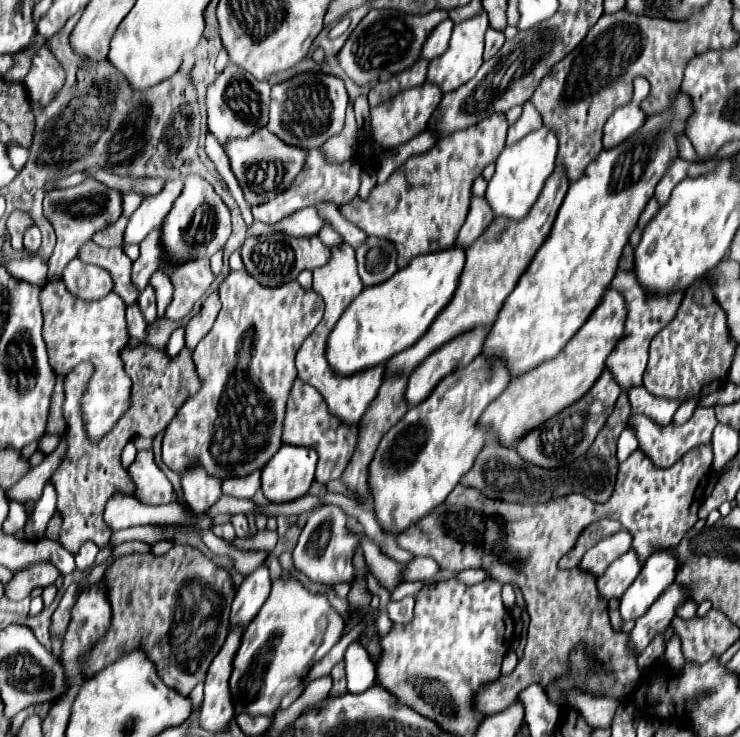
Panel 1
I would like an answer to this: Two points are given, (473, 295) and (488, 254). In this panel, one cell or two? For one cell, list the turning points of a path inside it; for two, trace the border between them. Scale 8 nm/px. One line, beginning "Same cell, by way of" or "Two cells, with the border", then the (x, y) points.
Same cell, by way of (475, 296)

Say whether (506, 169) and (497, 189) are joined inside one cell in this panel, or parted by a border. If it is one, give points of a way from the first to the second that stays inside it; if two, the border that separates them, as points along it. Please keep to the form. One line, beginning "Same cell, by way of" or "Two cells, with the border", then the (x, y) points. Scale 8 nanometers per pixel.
Same cell, by way of (501, 179)

